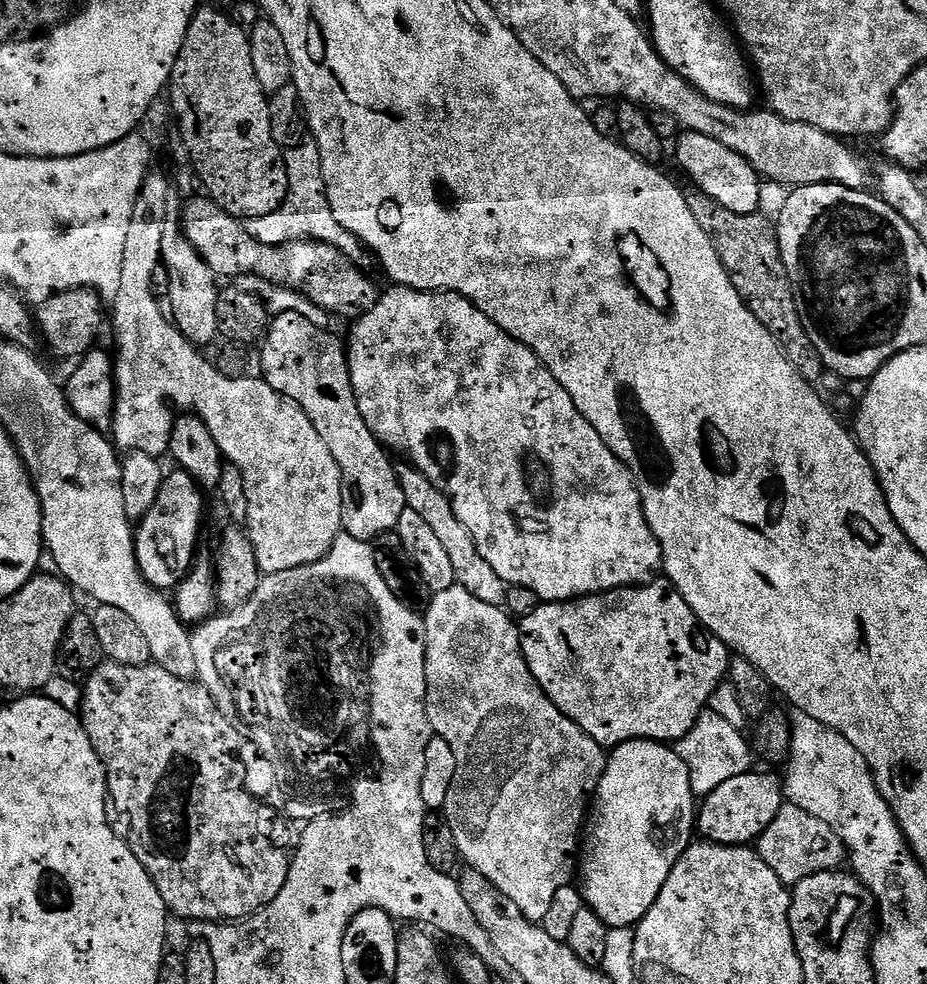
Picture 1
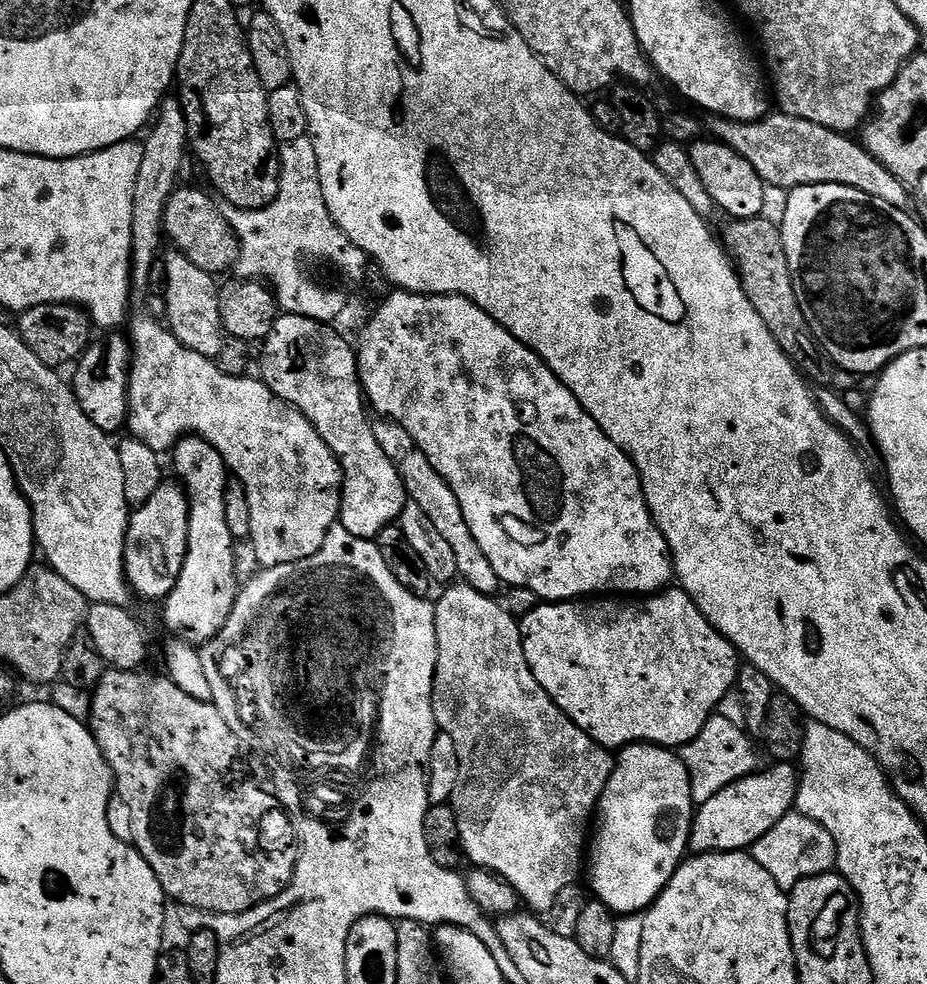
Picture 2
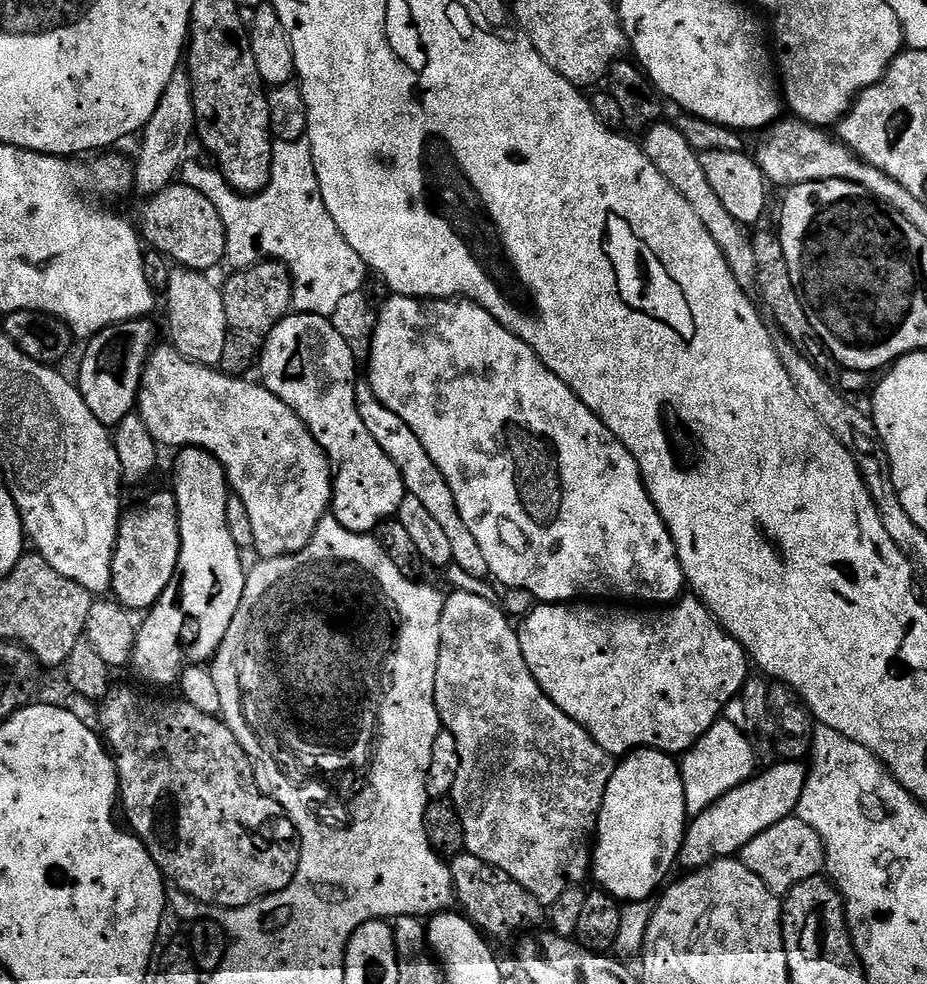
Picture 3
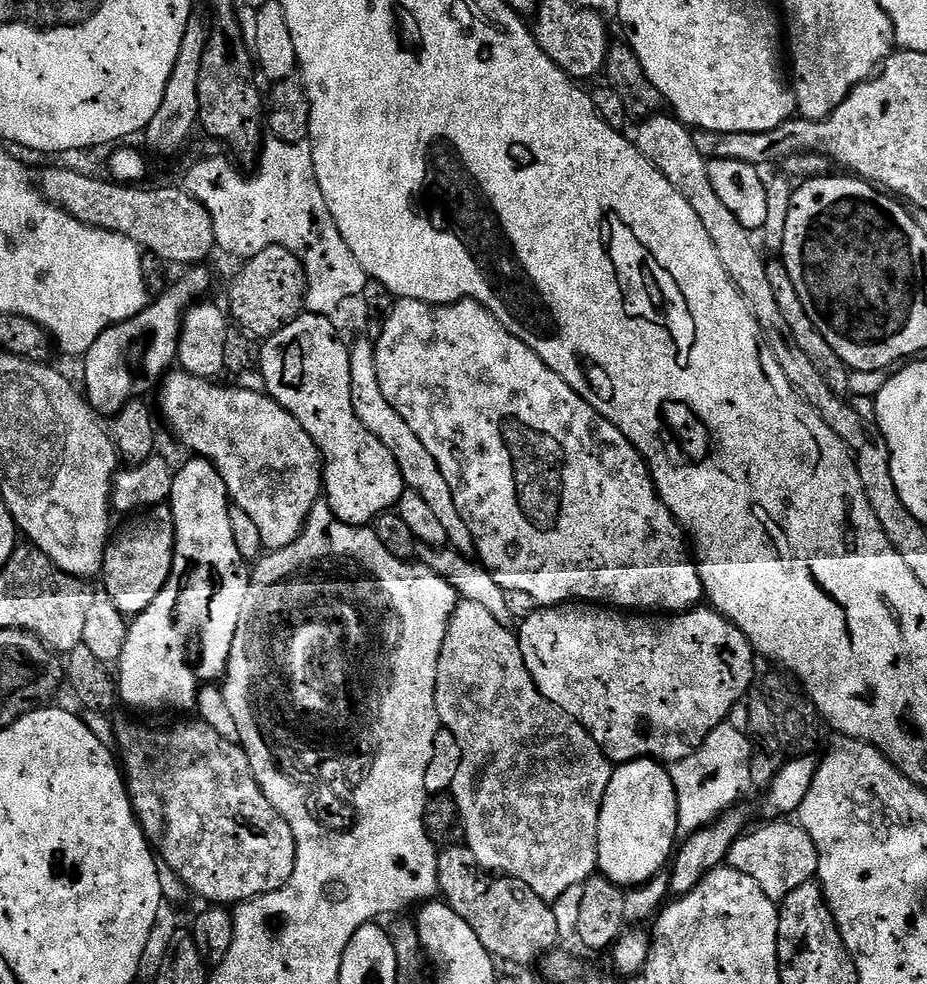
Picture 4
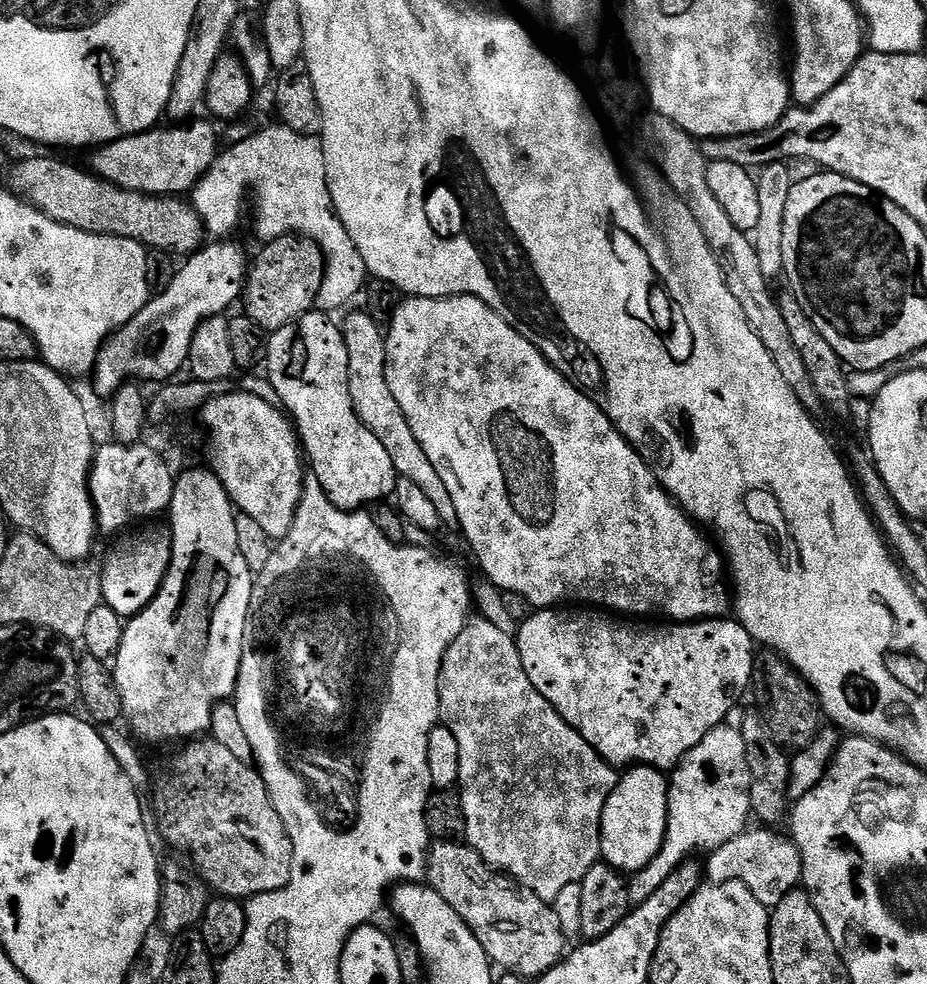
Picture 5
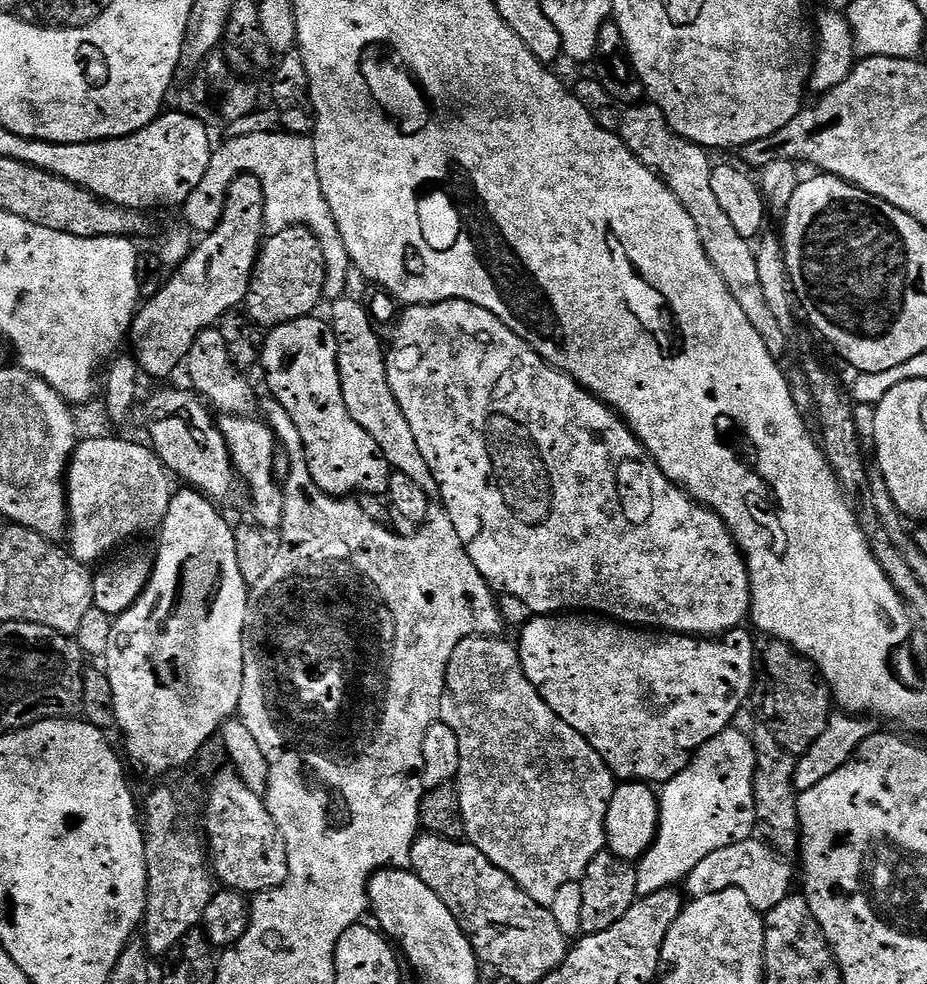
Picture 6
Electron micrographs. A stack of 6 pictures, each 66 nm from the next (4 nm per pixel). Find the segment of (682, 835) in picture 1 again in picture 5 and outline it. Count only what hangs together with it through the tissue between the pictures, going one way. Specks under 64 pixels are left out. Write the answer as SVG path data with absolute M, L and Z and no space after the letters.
M643 766L629 767L617 779L614 790L606 802L606 810L602 810L600 854L603 863L610 865L618 872L635 874L642 871L650 863L658 854L658 850L662 850L662 842L666 838L666 826L668 825L669 783L669 777L661 769Z

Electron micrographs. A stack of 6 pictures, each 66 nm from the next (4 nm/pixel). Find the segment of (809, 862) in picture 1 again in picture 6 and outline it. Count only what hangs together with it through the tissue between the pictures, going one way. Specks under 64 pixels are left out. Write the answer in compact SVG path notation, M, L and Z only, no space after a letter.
M745 838L742 842L726 846L722 850L714 850L714 854L706 854L698 866L688 875L686 881L687 895L695 898L706 894L718 894L718 890L740 888L746 898L761 914L769 912L782 898L786 898L793 891L792 868L785 857L775 853L763 839Z

